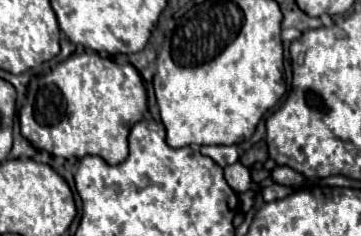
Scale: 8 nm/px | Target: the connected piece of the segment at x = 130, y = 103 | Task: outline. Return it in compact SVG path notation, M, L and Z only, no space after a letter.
M83 52L83 54L73 54L69 56L67 60L63 60L55 70L51 70L49 74L43 74L43 76L33 76L31 84L29 84L29 100L27 104L21 108L19 112L19 122L21 122L21 134L37 148L37 153L39 151L47 150L51 156L50 164L53 158L69 158L69 156L77 156L77 158L83 158L87 154L93 154L93 156L101 156L107 164L119 164L127 158L129 150L127 150L127 136L129 136L129 130L131 130L131 124L137 124L143 118L143 112L147 110L147 94L144 86L144 80L131 64L118 64L114 59L110 57L102 57L97 54L97 52Z

